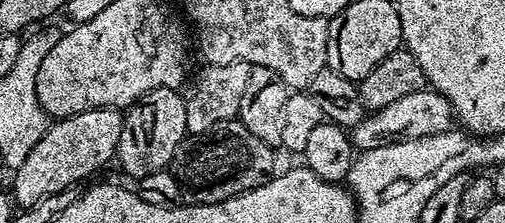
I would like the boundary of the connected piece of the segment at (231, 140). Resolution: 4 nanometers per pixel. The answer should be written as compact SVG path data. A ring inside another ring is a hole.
M240 120L223 122L202 134L189 134L177 146L171 171L186 203L202 206L231 200L248 190L254 190L274 177L274 147L259 136L251 136Z

